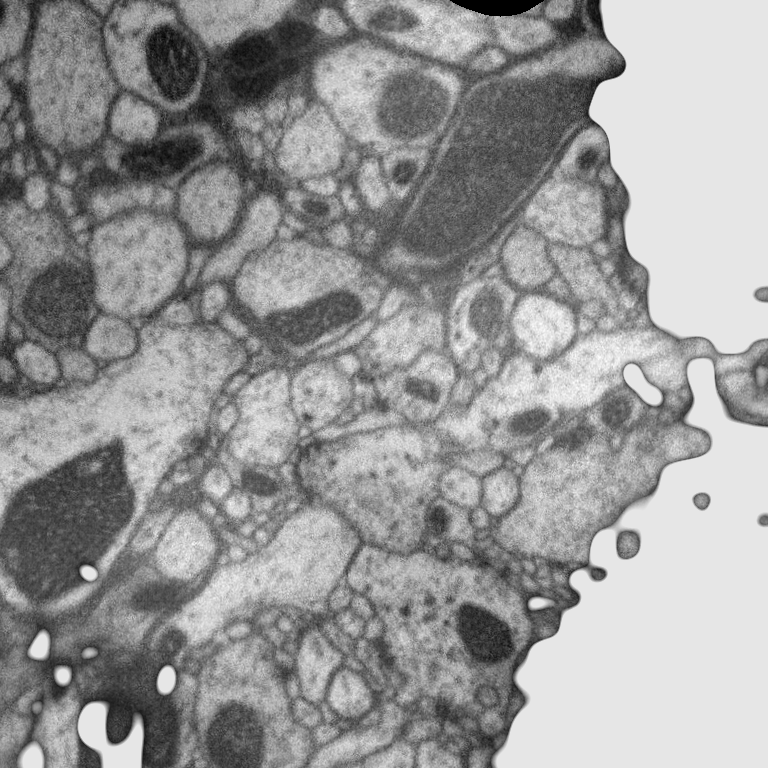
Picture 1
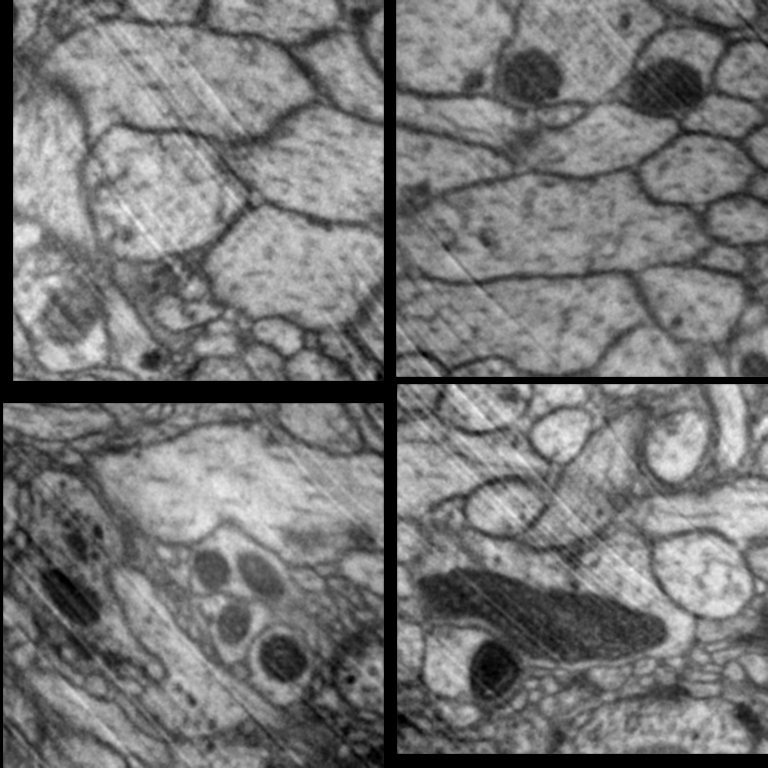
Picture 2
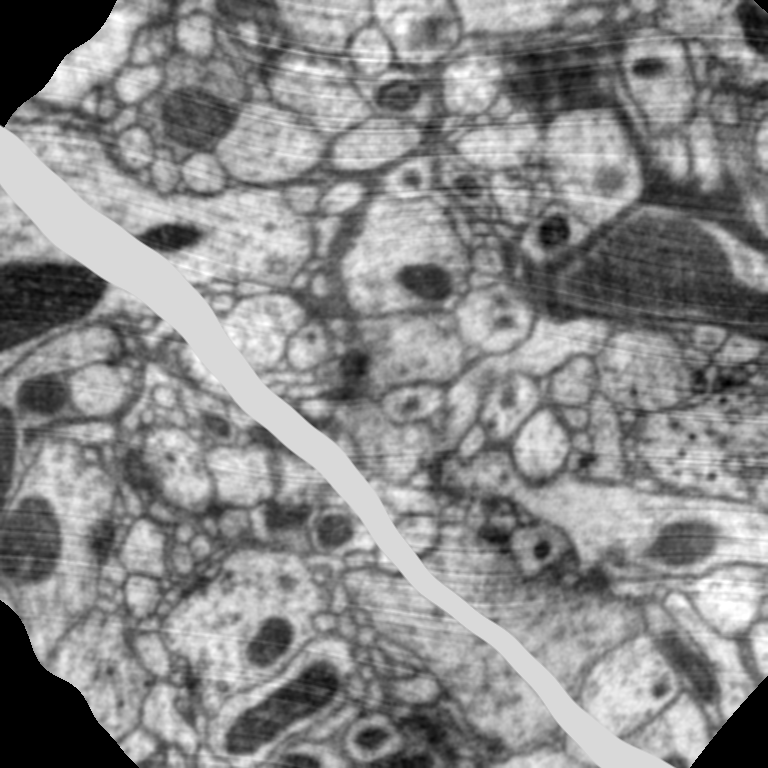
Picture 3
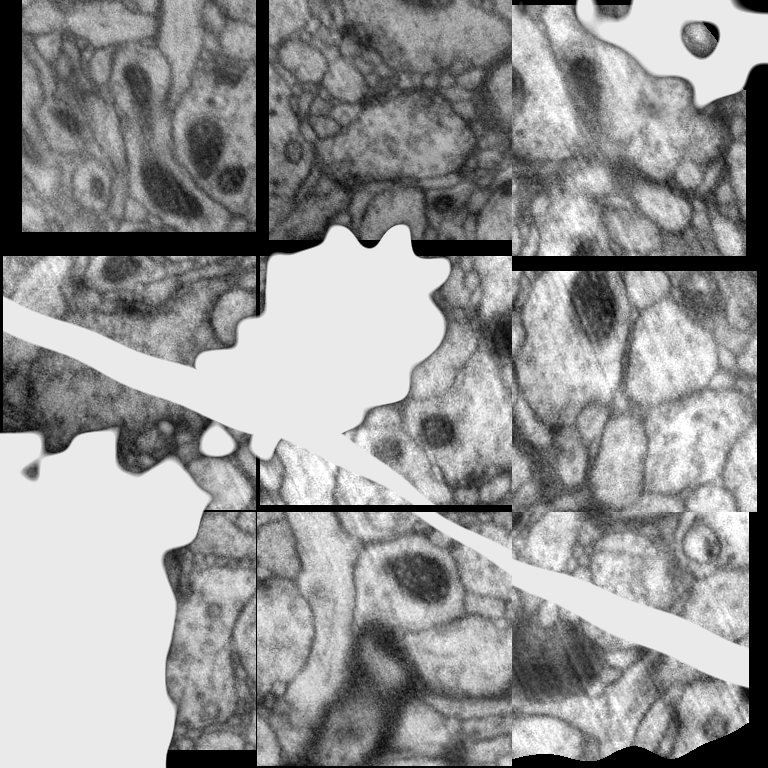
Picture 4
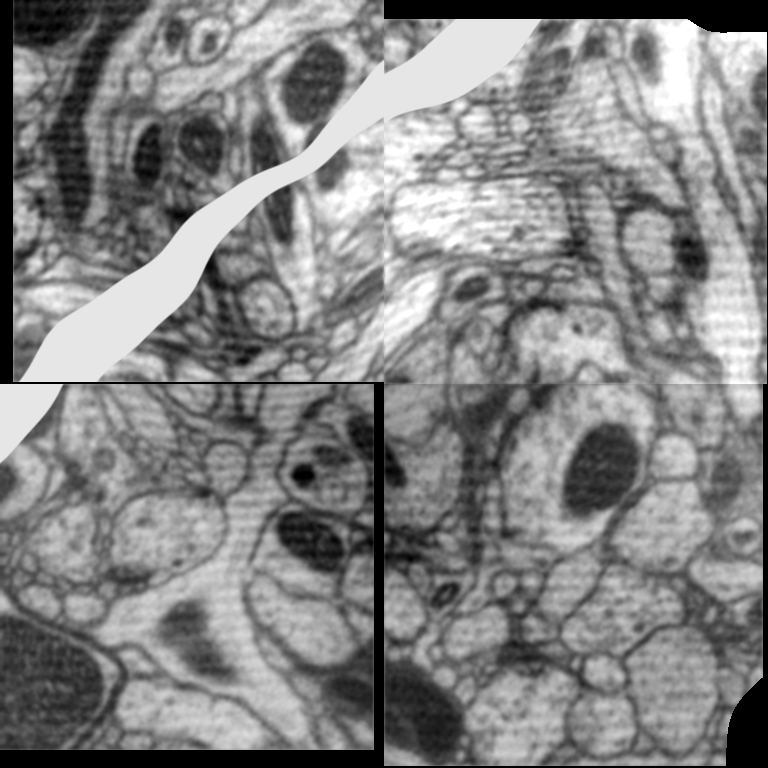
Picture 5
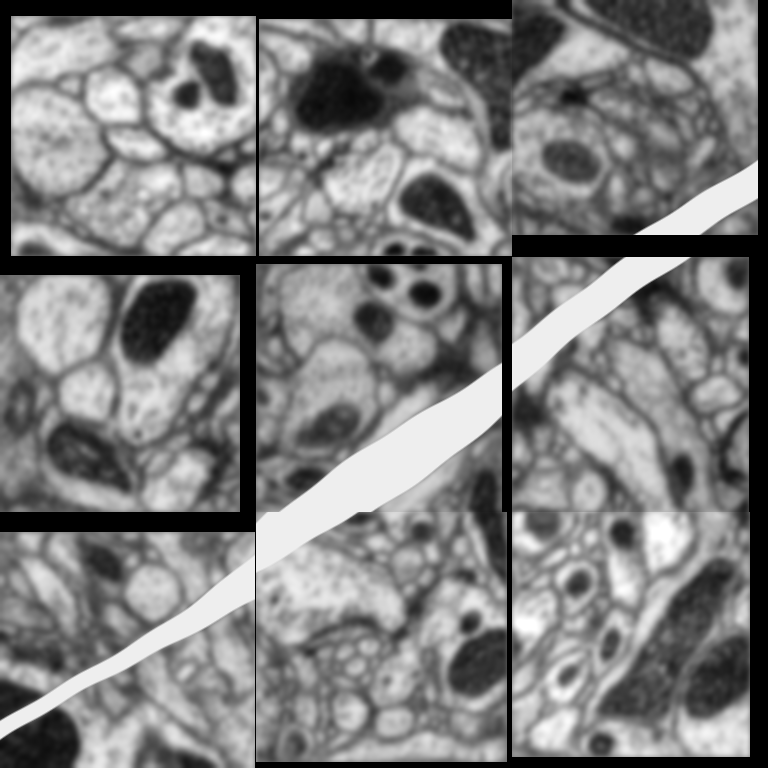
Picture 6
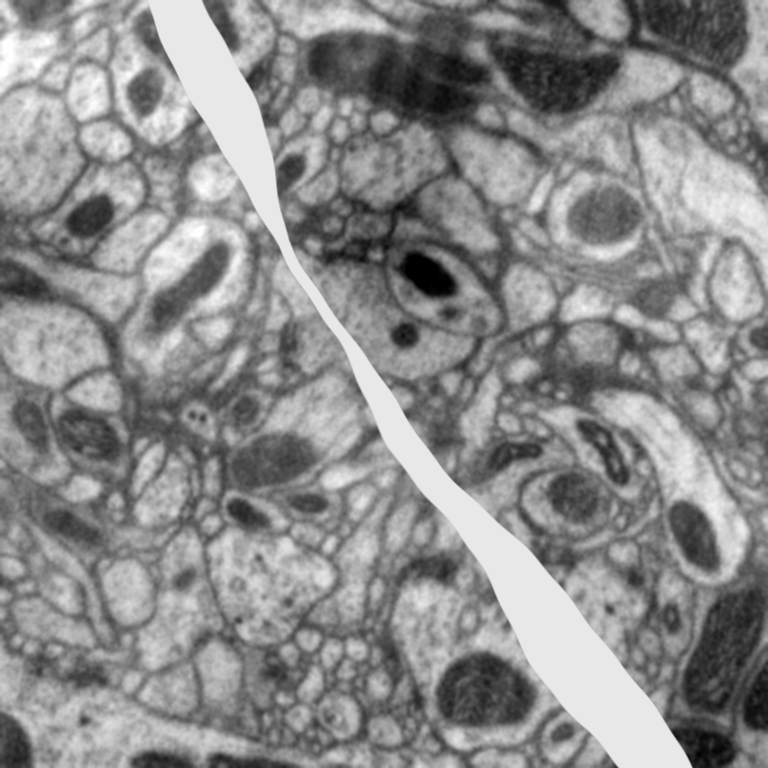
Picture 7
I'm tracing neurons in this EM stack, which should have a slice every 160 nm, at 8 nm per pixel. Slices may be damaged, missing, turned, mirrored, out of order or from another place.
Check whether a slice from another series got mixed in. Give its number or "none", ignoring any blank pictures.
2

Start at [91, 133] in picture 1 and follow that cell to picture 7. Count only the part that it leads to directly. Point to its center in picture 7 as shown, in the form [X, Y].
[31, 164]

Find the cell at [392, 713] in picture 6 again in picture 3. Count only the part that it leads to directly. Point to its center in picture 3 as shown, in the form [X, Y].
[153, 656]

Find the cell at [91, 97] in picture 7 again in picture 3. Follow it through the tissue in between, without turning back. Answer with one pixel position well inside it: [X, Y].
[410, 5]

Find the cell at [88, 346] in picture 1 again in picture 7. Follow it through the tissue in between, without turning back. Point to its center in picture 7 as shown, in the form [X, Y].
[101, 392]

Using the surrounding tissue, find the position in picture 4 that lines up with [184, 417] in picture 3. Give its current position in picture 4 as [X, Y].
[463, 167]

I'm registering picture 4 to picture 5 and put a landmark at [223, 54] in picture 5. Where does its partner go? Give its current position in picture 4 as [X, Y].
[111, 174]

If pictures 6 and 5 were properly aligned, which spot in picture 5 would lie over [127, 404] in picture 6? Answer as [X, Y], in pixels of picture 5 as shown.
[625, 422]

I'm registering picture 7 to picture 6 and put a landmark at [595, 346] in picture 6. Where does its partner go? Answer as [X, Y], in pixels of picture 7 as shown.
[621, 339]

